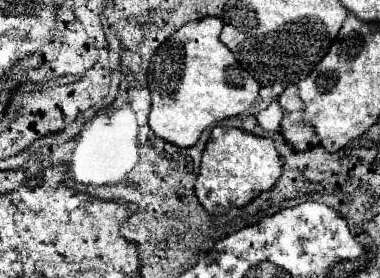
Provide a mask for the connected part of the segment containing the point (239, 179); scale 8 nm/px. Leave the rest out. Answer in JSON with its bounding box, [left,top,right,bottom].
[196,125,282,215]

